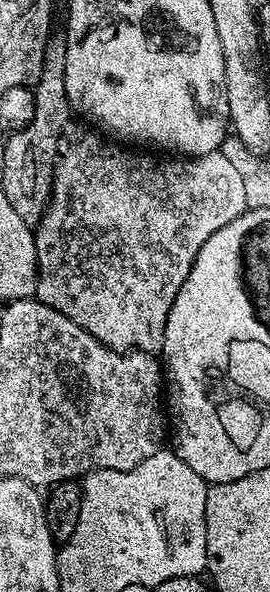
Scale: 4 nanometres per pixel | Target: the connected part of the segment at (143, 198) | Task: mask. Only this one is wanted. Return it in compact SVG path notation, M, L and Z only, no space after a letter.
M69 122L58 138L56 165L52 179L52 197L48 200L48 209L44 211L44 216L34 229L38 273L35 299L66 314L66 318L70 318L70 322L82 326L82 330L86 330L91 336L98 338L98 342L102 342L108 348L156 354L164 347L166 318L170 318L170 306L174 306L174 298L178 298L178 290L182 290L182 282L186 282L186 278L198 258L198 250L202 250L202 246L206 246L208 239L214 234L218 234L218 230L222 230L222 226L234 222L234 218L238 218L243 212L248 211L246 186L242 186L242 174L238 174L234 162L230 162L230 158L226 158L223 151L217 150L205 156L191 158L169 158L164 154L147 156L144 153L147 151L131 152L128 148L119 148L118 145L111 144L111 142L116 143L111 139L103 140L99 136L101 133L95 127L84 124Z

